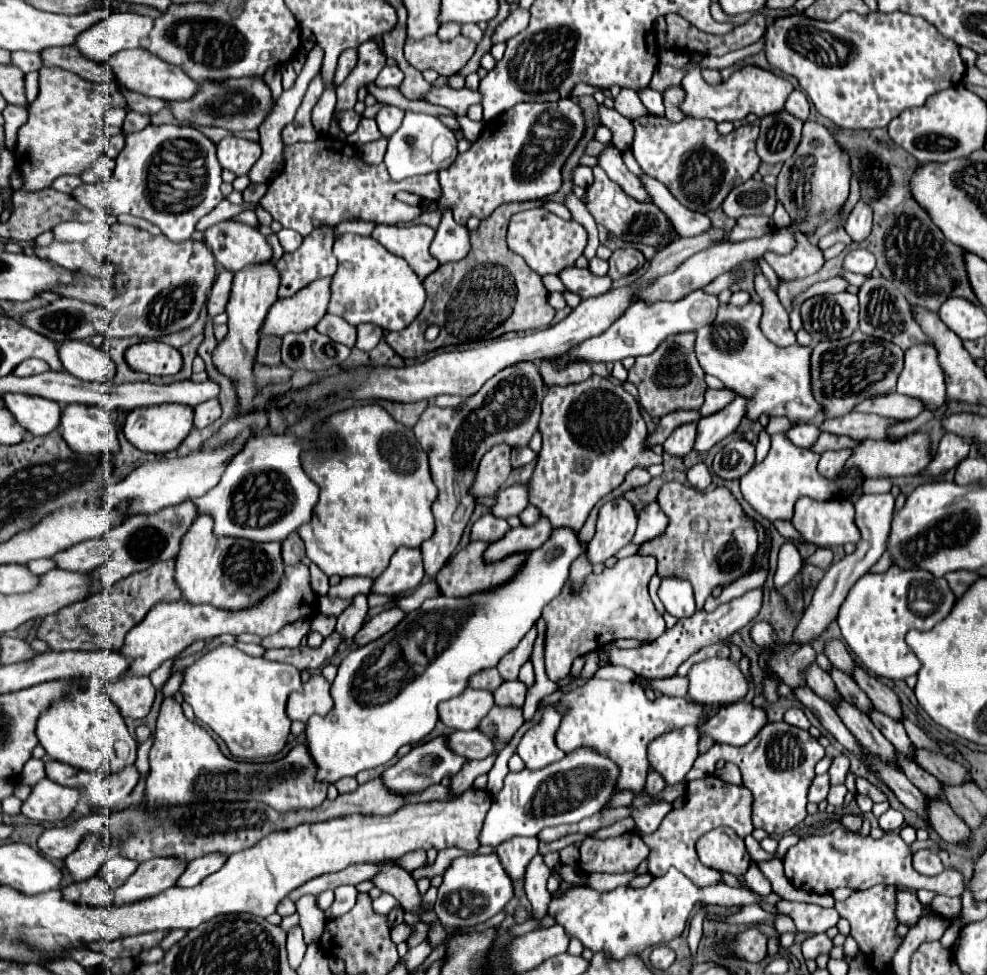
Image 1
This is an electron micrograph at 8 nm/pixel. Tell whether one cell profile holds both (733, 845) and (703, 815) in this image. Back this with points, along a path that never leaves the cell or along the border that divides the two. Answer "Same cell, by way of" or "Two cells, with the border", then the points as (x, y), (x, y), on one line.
Two cells, with the border (695, 846), (696, 842), (704, 834), (722, 826), (733, 827), (736, 834), (744, 839)

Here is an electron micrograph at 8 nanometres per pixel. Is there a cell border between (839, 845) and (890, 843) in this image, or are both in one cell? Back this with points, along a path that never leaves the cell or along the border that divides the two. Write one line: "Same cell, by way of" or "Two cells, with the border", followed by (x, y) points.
Same cell, by way of (864, 846)

